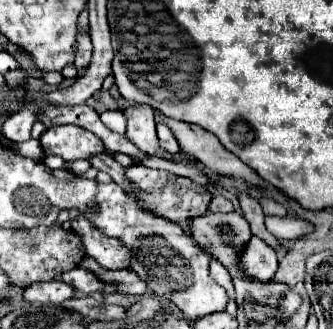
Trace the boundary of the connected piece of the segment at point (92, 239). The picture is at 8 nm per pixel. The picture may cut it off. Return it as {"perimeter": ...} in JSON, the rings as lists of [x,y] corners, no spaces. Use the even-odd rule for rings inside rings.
{"perimeter":[[[79,214],[73,220],[73,232],[77,232],[83,240],[83,246],[87,250],[87,256],[97,260],[103,268],[109,270],[121,270],[129,268],[131,264],[131,248],[123,246],[119,238],[105,236],[91,220],[87,220],[83,214]]]}

